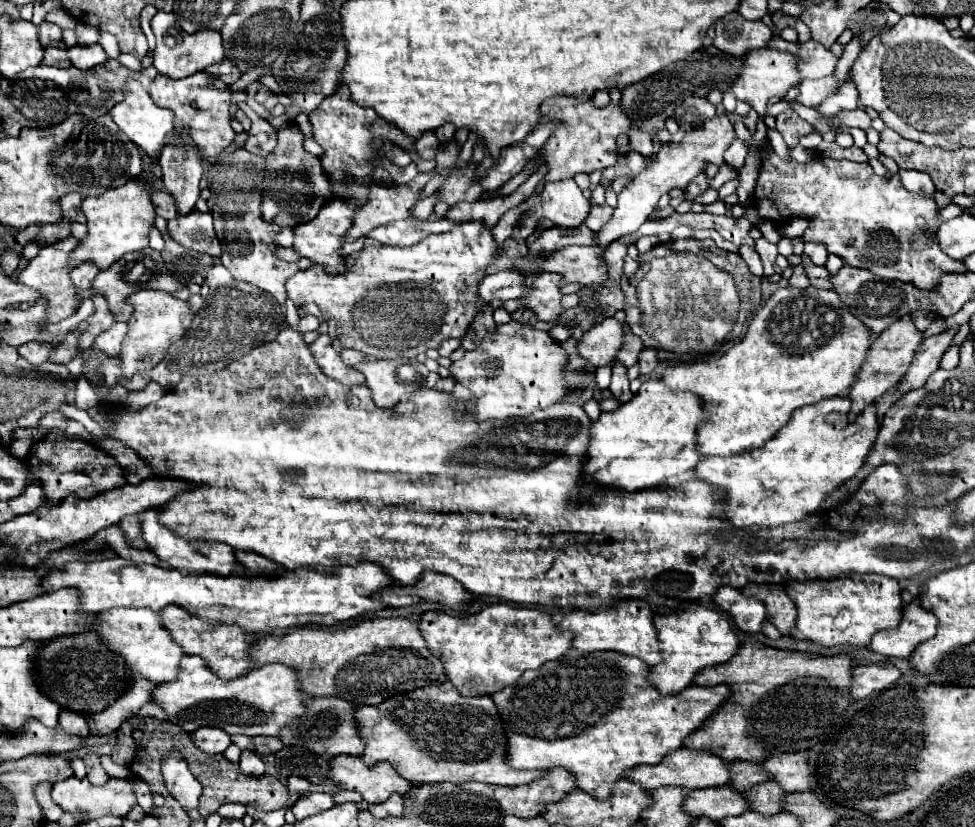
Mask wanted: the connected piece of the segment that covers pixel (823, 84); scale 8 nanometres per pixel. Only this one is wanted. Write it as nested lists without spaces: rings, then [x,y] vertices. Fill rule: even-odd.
[[[835,75],[825,77],[825,79],[805,79],[799,85],[799,95],[795,101],[799,105],[817,109],[827,97],[837,95],[841,91],[841,87],[843,87],[843,83],[839,83]]]

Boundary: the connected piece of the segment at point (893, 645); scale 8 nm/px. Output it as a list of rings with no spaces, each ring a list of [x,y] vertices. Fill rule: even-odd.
[[[913,601],[905,605],[905,615],[899,627],[875,633],[869,649],[887,657],[907,659],[921,643],[935,637],[935,633],[937,633],[937,617],[925,611],[919,601]]]

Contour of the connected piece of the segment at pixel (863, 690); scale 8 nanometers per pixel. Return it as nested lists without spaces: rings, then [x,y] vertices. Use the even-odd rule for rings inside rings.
[[[873,663],[853,669],[851,695],[855,699],[865,699],[875,691],[889,689],[901,677],[901,671],[893,663]]]

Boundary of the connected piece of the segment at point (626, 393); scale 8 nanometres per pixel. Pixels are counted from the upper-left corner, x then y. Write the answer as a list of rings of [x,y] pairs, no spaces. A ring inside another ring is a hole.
[[[619,361],[613,365],[613,379],[609,385],[609,391],[615,395],[615,399],[619,399],[621,403],[629,401],[633,397],[631,389],[629,389],[629,379],[627,379],[627,367],[621,365]]]

